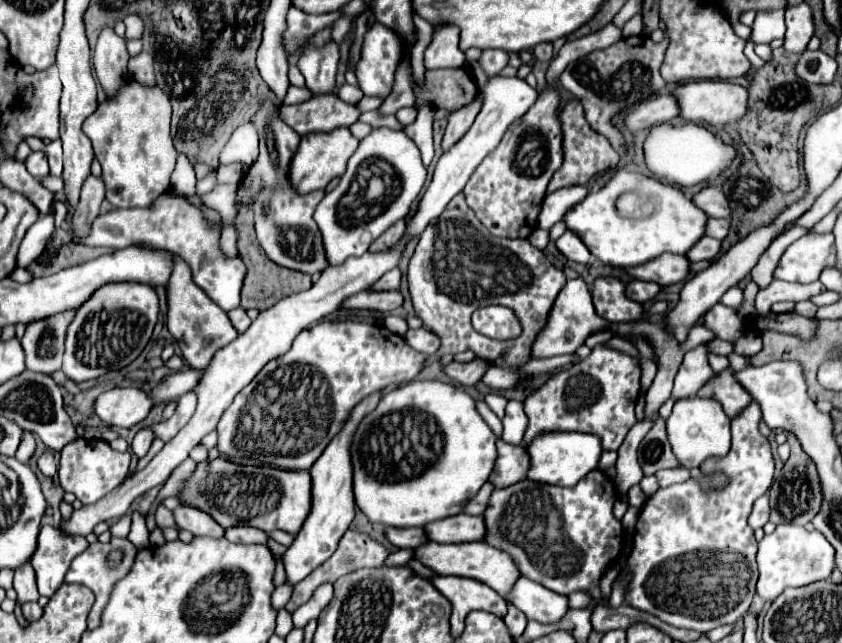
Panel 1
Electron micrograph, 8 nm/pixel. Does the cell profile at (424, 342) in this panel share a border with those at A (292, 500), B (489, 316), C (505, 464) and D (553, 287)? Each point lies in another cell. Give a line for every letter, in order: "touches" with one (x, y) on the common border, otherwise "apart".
A: apart
B: apart
C: apart
D: touches (434, 335)

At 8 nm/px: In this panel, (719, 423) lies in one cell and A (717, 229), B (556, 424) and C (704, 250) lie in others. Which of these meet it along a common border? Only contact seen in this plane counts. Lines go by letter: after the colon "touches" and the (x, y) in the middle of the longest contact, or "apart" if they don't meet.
A: apart
B: apart
C: apart

